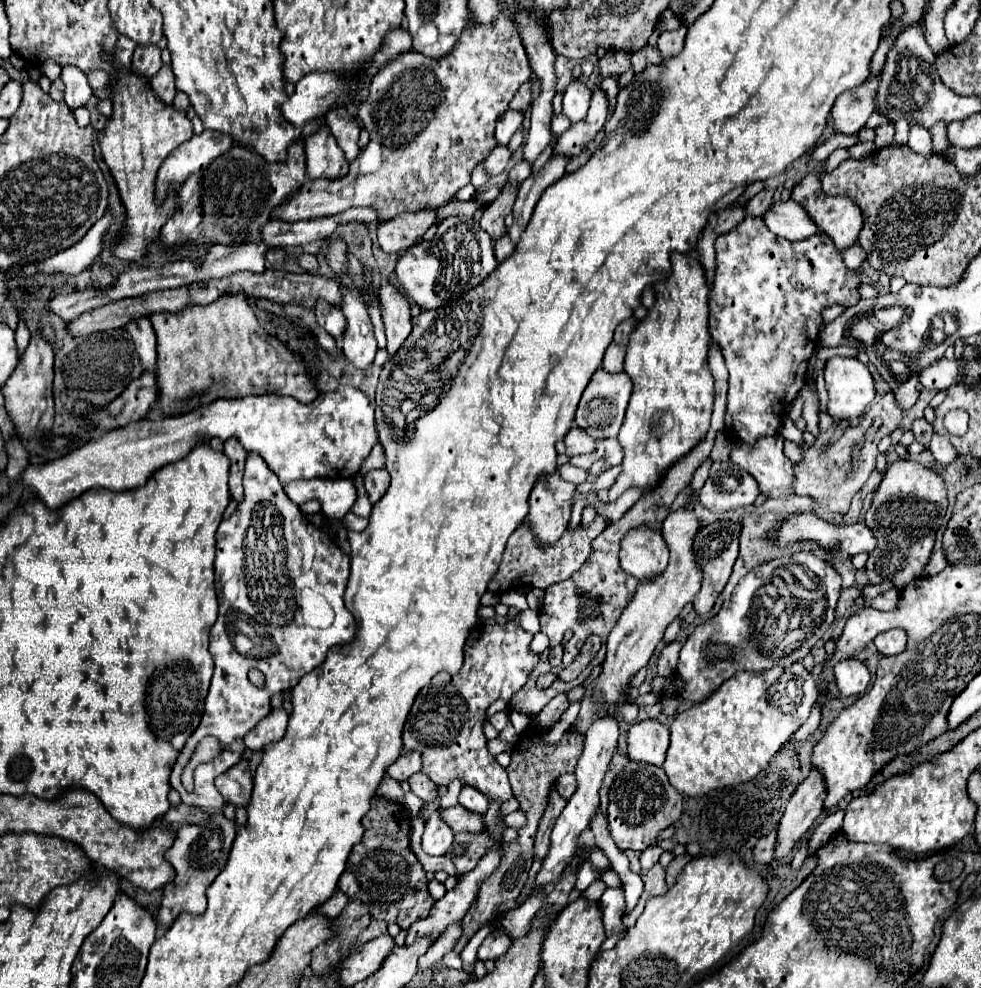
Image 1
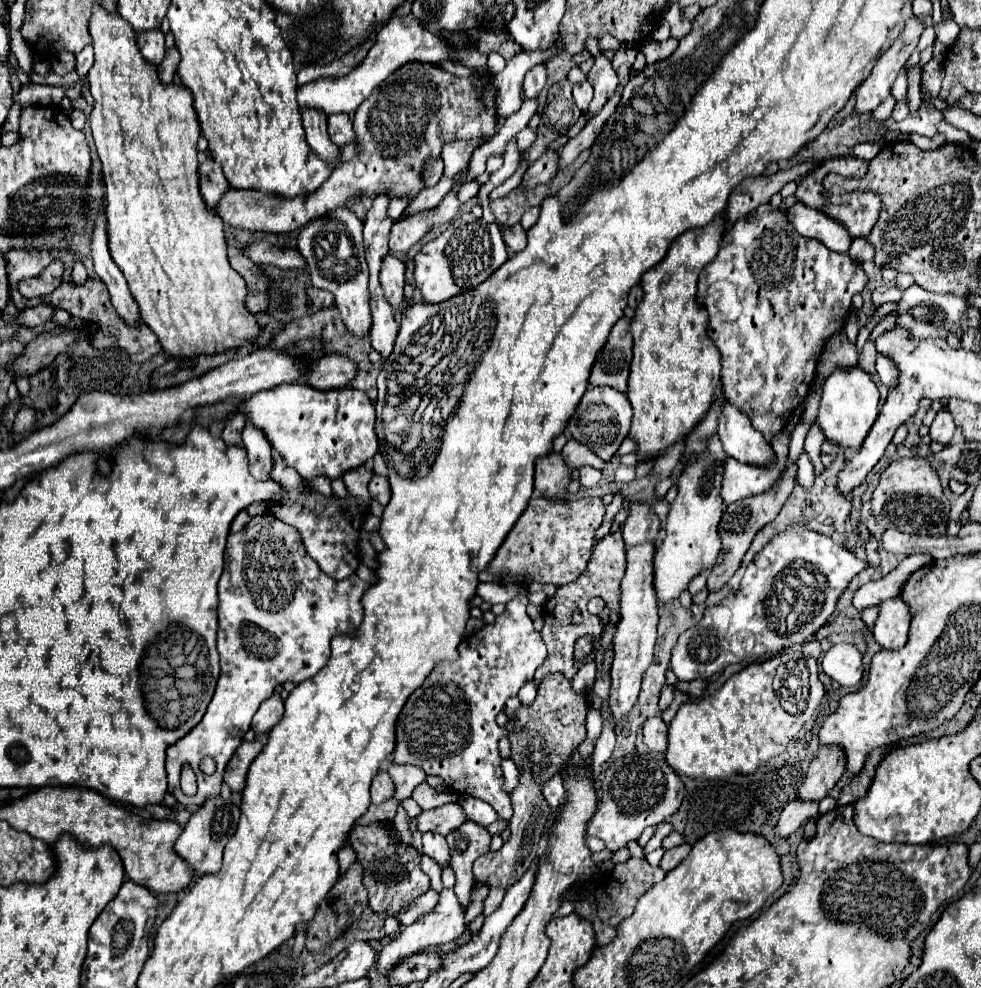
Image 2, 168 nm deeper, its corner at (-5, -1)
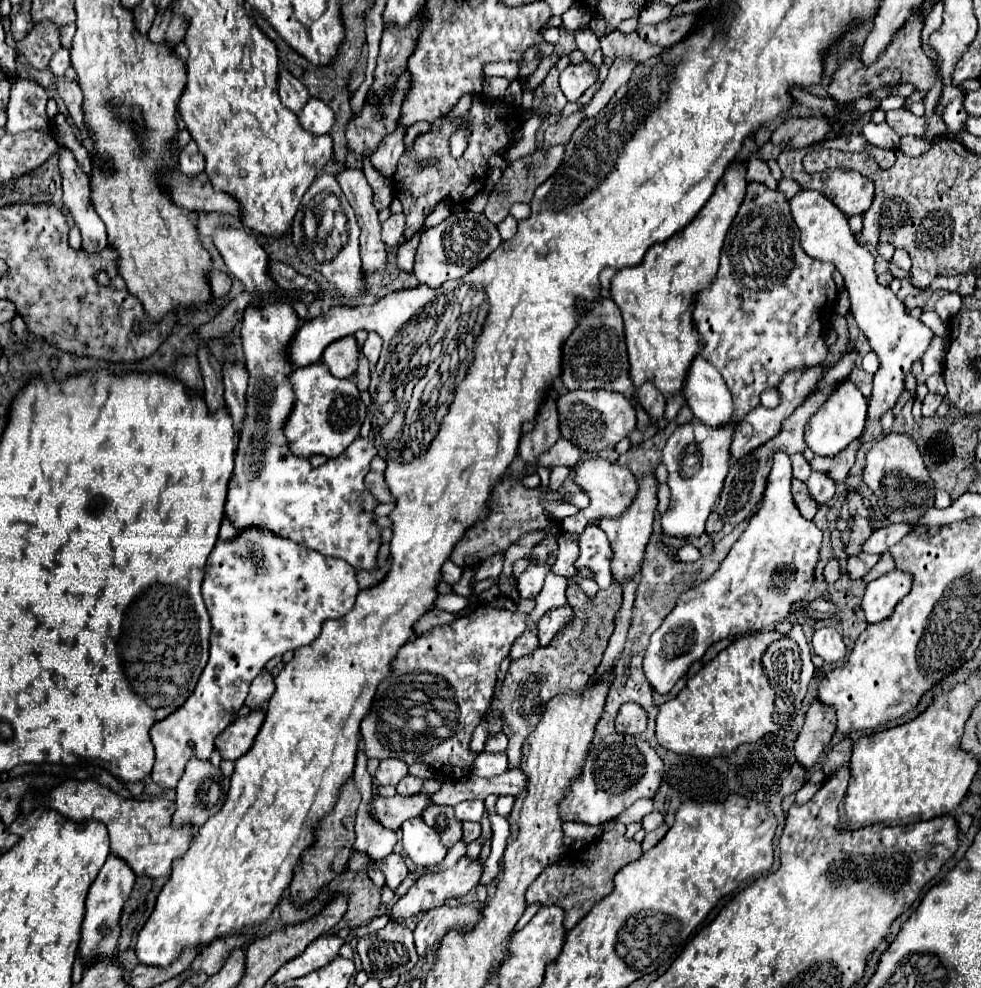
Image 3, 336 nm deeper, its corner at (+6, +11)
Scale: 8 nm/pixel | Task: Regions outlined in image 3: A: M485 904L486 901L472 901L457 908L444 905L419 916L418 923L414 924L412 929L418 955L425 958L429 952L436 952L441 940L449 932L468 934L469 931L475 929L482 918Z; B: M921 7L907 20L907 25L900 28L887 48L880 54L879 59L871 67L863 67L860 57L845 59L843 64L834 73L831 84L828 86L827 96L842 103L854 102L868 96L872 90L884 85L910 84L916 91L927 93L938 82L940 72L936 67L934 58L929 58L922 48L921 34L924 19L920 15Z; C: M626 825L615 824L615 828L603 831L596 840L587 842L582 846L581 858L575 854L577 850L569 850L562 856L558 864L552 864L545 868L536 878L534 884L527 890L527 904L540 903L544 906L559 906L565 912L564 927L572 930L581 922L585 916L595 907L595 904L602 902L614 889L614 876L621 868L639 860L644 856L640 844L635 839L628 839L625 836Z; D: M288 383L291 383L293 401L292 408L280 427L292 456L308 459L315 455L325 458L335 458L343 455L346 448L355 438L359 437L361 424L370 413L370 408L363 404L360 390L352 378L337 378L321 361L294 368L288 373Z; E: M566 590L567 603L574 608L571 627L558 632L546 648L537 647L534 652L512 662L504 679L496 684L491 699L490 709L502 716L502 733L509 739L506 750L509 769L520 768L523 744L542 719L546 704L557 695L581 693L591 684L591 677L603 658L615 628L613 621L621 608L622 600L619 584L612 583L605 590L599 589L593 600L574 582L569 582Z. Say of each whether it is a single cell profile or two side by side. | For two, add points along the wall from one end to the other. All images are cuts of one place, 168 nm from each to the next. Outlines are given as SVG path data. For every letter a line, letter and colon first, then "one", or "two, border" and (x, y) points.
A: one
B: one
C: one
D: one
E: one

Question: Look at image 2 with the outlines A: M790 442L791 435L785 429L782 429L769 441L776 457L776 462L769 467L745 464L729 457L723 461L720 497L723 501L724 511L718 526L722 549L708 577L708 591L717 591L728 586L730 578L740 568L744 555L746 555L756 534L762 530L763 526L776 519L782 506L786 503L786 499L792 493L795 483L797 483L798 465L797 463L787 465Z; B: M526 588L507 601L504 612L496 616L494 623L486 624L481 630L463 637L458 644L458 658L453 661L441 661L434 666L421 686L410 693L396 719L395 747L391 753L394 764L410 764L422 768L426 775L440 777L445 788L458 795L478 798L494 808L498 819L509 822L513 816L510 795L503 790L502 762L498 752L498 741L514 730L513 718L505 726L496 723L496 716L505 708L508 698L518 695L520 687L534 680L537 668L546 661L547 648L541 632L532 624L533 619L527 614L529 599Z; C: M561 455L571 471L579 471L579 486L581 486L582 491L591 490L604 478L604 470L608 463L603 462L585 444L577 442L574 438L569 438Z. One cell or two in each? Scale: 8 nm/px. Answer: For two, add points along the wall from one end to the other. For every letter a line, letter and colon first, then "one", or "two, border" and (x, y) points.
A: two, border (787, 465), (779, 478), (768, 489), (755, 495), (740, 498), (724, 507)
B: one
C: two, border (578, 470), (584, 465), (590, 465), (603, 472)

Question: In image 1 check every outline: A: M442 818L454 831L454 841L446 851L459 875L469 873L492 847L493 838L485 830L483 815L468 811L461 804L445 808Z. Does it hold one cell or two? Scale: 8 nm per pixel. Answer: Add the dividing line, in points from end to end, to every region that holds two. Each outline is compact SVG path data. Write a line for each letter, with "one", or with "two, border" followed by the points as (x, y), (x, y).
A: two, border (483, 832), (458, 832), (455, 834)

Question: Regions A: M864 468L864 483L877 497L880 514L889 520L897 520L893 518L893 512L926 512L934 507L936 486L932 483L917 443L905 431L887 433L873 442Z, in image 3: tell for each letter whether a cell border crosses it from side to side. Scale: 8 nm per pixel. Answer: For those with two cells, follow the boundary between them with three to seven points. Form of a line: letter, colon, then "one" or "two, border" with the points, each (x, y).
A: one

